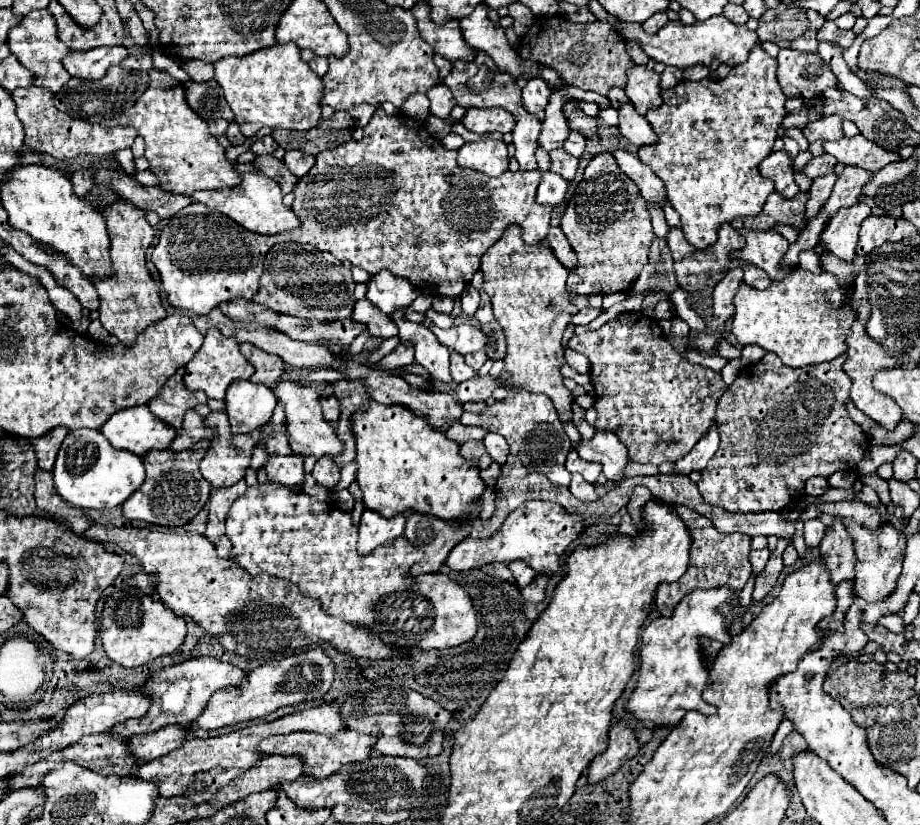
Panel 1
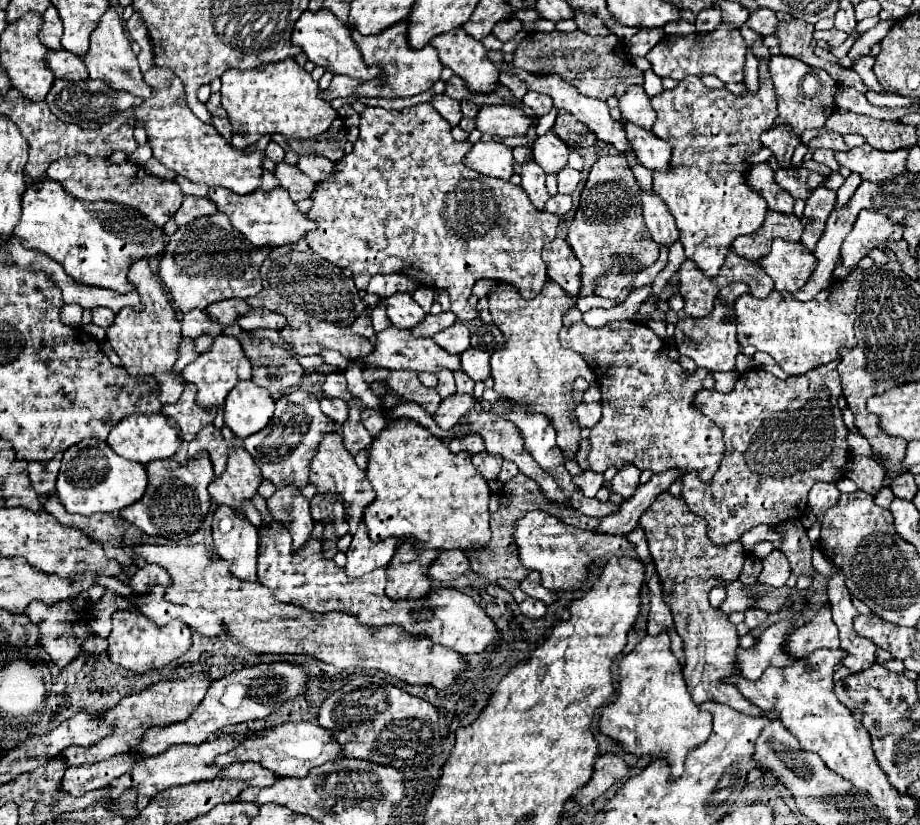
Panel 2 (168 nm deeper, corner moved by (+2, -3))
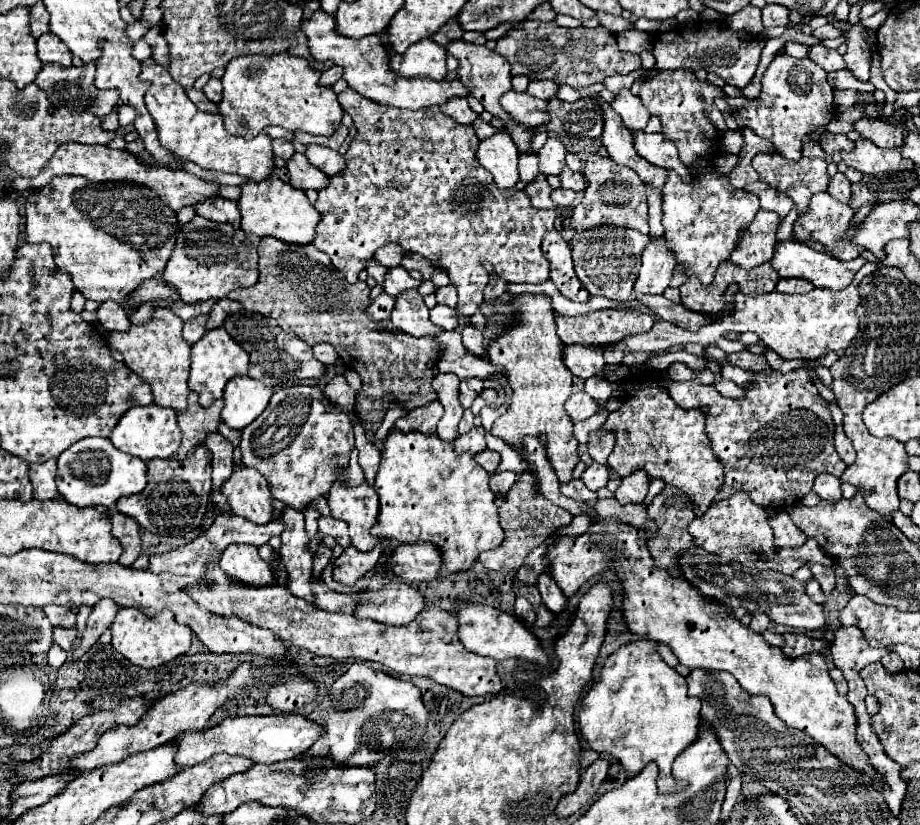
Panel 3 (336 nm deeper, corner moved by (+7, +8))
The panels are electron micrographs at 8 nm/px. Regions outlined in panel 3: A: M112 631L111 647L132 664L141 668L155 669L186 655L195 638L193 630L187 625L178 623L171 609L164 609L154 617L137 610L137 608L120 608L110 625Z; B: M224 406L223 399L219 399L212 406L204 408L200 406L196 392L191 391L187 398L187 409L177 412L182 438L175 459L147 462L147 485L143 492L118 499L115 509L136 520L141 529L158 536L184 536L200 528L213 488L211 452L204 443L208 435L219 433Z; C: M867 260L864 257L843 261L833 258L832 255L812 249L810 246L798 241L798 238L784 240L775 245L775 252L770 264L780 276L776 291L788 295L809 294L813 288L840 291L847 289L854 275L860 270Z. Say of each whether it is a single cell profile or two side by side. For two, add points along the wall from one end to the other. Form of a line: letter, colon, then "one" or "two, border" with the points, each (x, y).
A: one
B: two, border (203, 444), (198, 444), (182, 459), (175, 459)
C: two, border (780, 278), (796, 277), (807, 279), (815, 287)

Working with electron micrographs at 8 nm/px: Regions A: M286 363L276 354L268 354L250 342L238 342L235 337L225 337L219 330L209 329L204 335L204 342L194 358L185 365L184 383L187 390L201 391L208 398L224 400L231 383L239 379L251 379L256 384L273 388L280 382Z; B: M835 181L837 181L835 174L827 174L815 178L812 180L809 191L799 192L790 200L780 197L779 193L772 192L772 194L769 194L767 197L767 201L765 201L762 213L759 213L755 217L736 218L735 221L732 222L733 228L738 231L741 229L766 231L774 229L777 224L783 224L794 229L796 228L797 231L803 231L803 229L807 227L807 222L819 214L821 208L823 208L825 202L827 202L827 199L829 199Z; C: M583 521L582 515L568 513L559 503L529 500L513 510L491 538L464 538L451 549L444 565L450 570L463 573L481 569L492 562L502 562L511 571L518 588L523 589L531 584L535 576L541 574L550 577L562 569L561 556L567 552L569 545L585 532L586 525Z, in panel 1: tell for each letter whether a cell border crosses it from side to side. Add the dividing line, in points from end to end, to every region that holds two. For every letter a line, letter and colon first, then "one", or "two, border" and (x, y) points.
A: two, border (240, 343), (239, 349), (242, 355), (254, 368), (250, 378)
B: two, border (807, 192), (804, 211), (804, 217), (807, 221)
C: two, border (506, 564), (509, 561), (521, 560), (538, 574)

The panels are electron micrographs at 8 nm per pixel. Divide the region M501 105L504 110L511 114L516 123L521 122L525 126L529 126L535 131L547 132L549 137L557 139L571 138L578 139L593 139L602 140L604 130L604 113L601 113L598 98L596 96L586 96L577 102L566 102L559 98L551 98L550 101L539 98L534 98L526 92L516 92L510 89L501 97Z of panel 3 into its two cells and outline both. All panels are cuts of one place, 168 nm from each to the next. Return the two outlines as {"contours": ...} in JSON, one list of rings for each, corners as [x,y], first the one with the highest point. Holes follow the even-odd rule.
{"contours":[[[[513,89],[501,97],[501,105],[511,114],[511,118],[532,129],[550,121],[548,104],[548,100],[534,98],[526,92],[516,92]]],[[[586,96],[577,102],[551,98],[548,104],[550,121],[534,128],[535,134],[547,132],[557,139],[571,138],[602,140],[604,113],[601,113],[598,98]]]]}

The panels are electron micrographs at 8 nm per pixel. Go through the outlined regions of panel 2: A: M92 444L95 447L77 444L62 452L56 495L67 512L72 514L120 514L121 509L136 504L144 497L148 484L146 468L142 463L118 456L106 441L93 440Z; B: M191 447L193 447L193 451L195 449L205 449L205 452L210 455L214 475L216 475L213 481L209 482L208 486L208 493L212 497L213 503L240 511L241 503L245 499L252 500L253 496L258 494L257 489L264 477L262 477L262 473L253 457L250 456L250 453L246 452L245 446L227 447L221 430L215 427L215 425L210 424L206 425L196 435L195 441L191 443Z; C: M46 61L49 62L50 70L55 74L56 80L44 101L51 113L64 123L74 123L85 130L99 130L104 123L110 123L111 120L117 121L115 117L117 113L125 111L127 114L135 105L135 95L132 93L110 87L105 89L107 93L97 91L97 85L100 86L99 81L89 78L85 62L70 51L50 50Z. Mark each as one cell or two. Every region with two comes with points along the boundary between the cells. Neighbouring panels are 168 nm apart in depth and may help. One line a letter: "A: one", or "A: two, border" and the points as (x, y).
A: one
B: two, border (228, 447), (227, 460), (223, 471), (216, 476)
C: two, border (88, 78), (84, 80), (56, 79)

